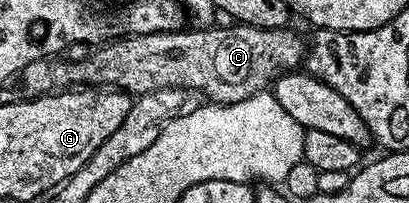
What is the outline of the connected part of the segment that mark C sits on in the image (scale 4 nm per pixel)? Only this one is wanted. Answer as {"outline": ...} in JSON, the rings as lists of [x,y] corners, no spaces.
{"outline":[[[239,23],[233,29],[185,27],[174,33],[124,35],[121,41],[109,40],[93,57],[68,61],[60,70],[48,65],[32,81],[32,93],[47,95],[79,83],[84,87],[111,87],[129,95],[162,91],[162,87],[196,89],[209,102],[218,105],[242,103],[250,95],[265,92],[275,78],[299,70],[308,56],[308,41],[292,27],[259,29]]]}

